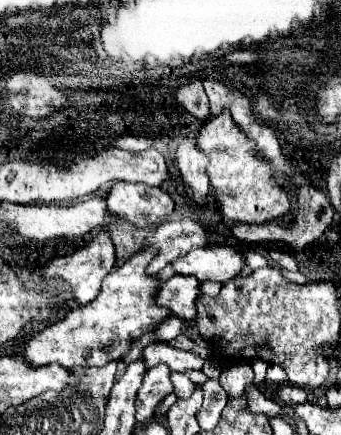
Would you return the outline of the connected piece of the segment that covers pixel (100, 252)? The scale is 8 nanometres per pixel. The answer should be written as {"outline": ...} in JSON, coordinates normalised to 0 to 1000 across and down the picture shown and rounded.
{"outline":[[[314,533],[284,538],[261,566],[214,579],[214,584],[191,584],[191,589],[167,589],[150,593],[126,616],[120,616],[120,639],[126,644],[155,644],[155,639],[179,639],[202,653],[208,671],[214,671],[214,694],[226,703],[249,703],[255,694],[267,694],[290,667],[296,667],[296,648],[302,639],[331,621],[337,611],[337,566],[320,547]]]}

